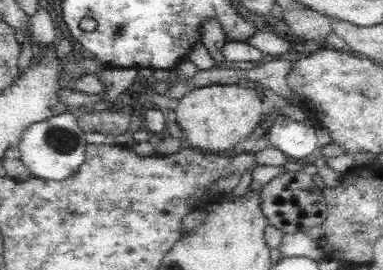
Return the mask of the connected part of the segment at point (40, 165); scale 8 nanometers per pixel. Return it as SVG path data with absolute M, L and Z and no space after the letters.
M69 110L27 127L19 139L19 159L33 178L63 182L63 179L67 180L69 175L78 171L79 165L85 161L87 145L86 133L79 128L73 111Z

